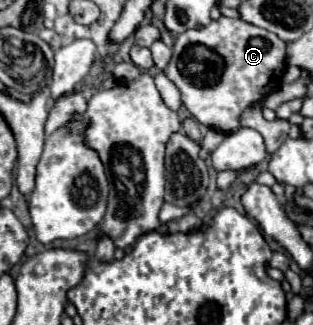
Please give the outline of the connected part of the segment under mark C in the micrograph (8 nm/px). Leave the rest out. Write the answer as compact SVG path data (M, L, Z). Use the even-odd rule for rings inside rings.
M221 16L207 26L179 34L175 38L173 58L163 72L179 88L183 106L195 120L223 132L235 132L239 130L241 112L261 102L263 96L281 84L287 66L285 46L273 32L251 26L241 18Z

